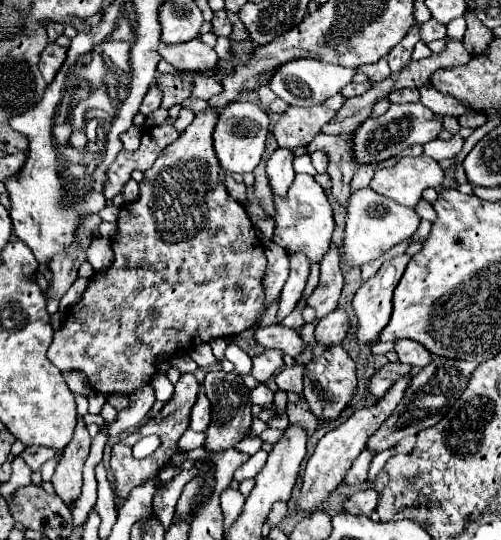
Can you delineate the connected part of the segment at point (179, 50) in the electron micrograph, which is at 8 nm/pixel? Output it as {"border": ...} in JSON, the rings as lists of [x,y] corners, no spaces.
{"border":[[[200,39],[188,41],[184,45],[158,45],[158,53],[162,55],[164,61],[168,61],[170,65],[174,65],[176,69],[190,69],[190,71],[198,71],[198,73],[212,73],[220,59],[216,55],[216,51],[208,45],[204,45]]]}

